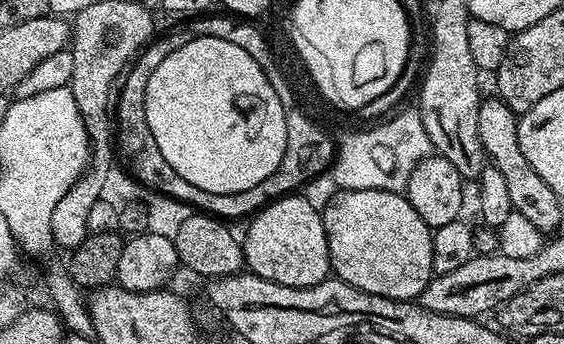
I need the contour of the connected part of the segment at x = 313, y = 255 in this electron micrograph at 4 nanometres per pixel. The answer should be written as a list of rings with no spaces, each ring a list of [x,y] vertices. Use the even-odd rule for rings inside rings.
[[[290,193],[273,200],[256,212],[248,223],[240,247],[244,266],[252,274],[284,287],[310,287],[330,278],[329,250],[321,214],[301,193]]]

